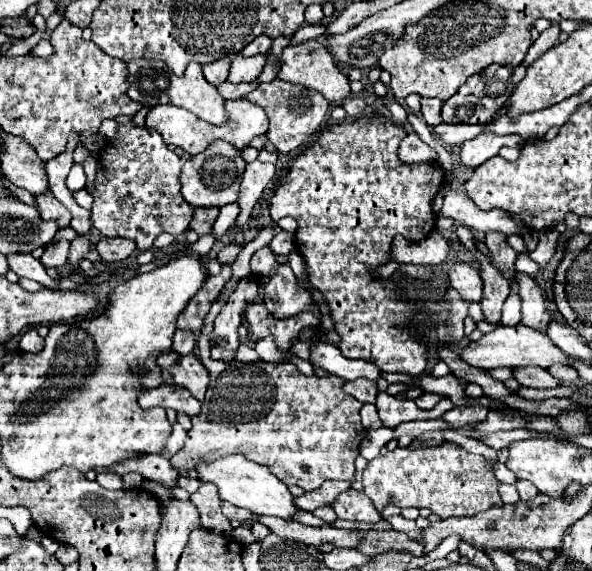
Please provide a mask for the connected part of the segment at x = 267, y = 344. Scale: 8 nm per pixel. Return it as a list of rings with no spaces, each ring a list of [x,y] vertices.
[[[265,337],[265,339],[257,341],[255,343],[255,351],[257,351],[261,361],[271,361],[271,363],[285,363],[287,355],[293,355],[291,349],[289,351],[281,351],[273,337]]]

